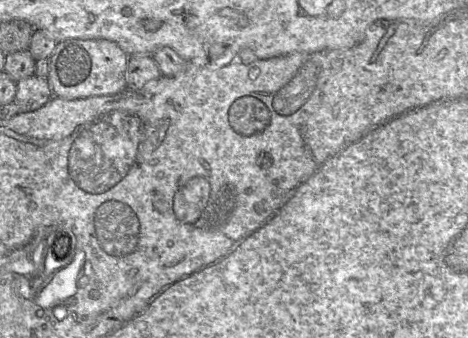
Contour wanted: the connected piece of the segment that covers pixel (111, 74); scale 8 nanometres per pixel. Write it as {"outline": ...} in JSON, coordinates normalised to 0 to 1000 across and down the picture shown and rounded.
{"outline":[[[143,115],[124,124],[103,172],[105,251],[115,284],[171,293],[241,281],[269,263],[269,204],[276,163],[246,124],[226,115]]]}

